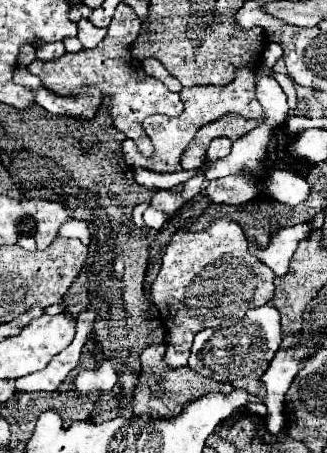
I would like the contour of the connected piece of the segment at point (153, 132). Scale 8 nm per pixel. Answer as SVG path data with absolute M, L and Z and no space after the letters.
M237 68L237 74L235 74L235 78L231 80L229 86L225 84L225 86L183 88L181 100L183 100L185 108L183 108L183 114L179 118L177 116L171 118L171 116L165 116L165 114L155 114L155 116L145 118L143 128L145 128L145 132L151 138L153 148L155 148L151 158L141 156L141 152L133 144L133 140L123 142L123 160L129 166L147 168L147 170L153 170L153 172L177 172L177 170L181 170L181 164L179 164L181 154L185 152L187 144L193 140L195 132L201 126L205 126L207 122L217 120L225 114L239 114L243 118L253 118L253 120L259 120L263 116L263 108L255 98L255 74L253 74L253 70L247 70L247 68Z

